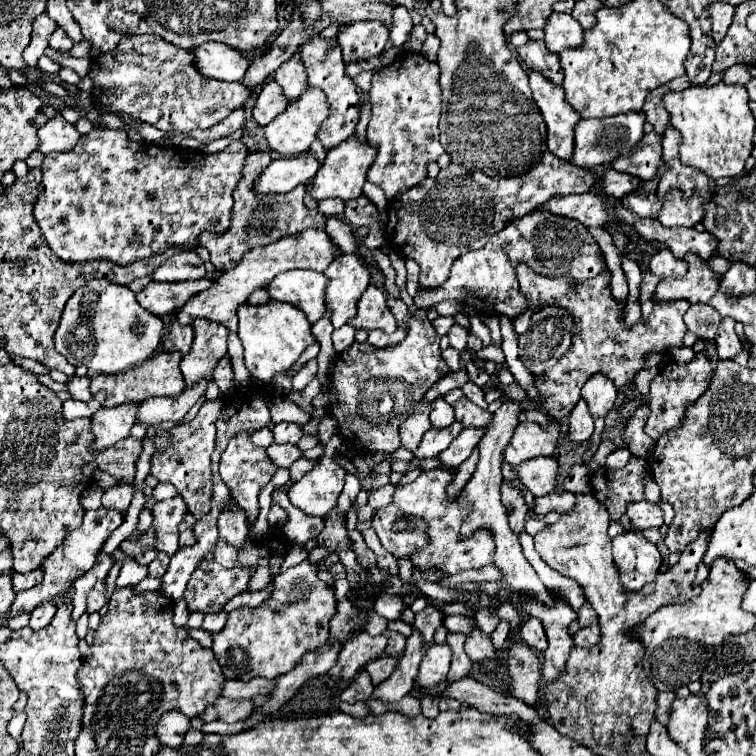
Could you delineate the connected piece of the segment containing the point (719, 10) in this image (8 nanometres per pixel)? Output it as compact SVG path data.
M715 5L715 7L711 7L711 21L713 21L713 39L715 39L715 43L719 43L725 37L727 29L731 25L733 13L735 13L735 9L731 9L729 5Z

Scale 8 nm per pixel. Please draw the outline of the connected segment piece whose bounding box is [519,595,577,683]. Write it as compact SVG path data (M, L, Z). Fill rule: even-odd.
M519 595L519 607L527 617L539 619L545 627L549 647L543 655L541 675L545 683L555 681L563 673L569 651L573 649L573 639L569 637L567 627L577 619L577 613L557 595L553 595L553 605L543 605L537 603L537 599L529 599L529 595Z

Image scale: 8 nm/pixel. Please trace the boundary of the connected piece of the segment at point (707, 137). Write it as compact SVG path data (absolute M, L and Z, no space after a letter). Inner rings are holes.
M715 83L715 85L703 85L703 87L687 87L685 91L671 91L663 95L663 105L669 113L669 125L675 127L681 133L679 143L679 157L685 165L701 169L709 179L721 179L721 177L737 177L745 169L745 161L751 155L753 147L753 131L755 131L755 119L749 111L749 99L747 91L743 91L743 85L735 83Z

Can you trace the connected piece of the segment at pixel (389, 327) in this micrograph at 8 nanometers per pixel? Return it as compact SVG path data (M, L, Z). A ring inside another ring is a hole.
M375 285L367 287L367 291L359 299L357 307L359 307L357 315L353 319L349 319L351 327L365 329L365 331L379 329L383 333L393 333L397 329L397 321L395 321L393 313L387 309L385 295L379 287L375 287Z

